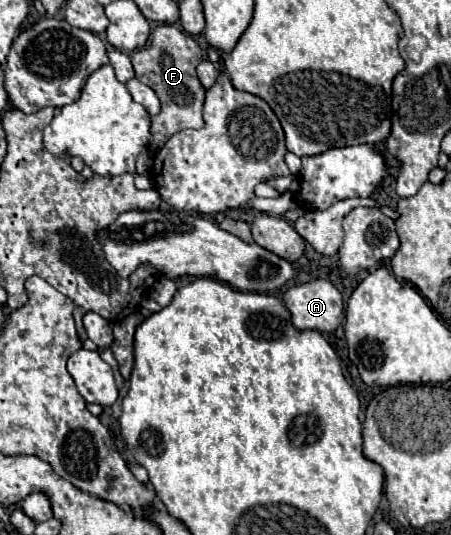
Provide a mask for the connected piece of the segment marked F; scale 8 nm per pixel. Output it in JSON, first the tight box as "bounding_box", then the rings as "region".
{"bounding_box":[131,24,205,150],"region":[[[175,24],[157,26],[151,32],[151,46],[131,52],[131,64],[135,68],[135,78],[151,86],[161,100],[161,112],[151,118],[151,150],[163,148],[163,144],[177,132],[185,128],[203,126],[203,98],[205,88],[197,78],[197,64],[203,60],[203,52],[191,34],[183,32]]]}

